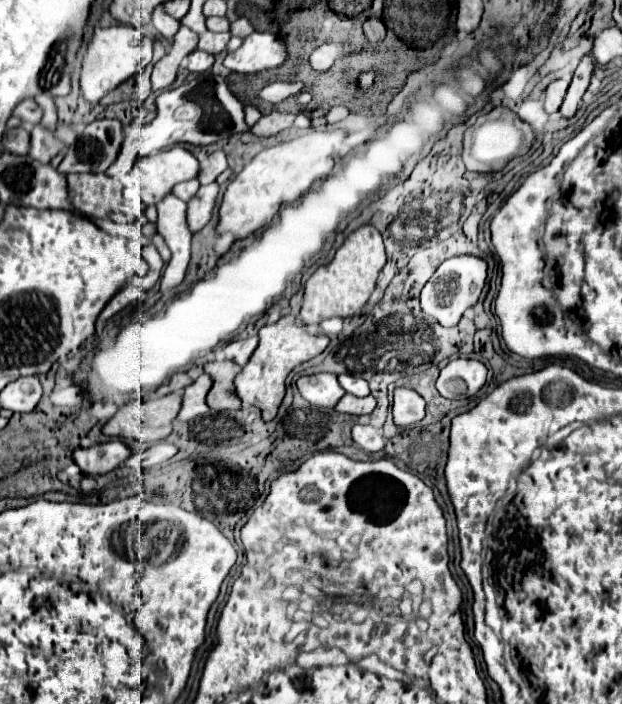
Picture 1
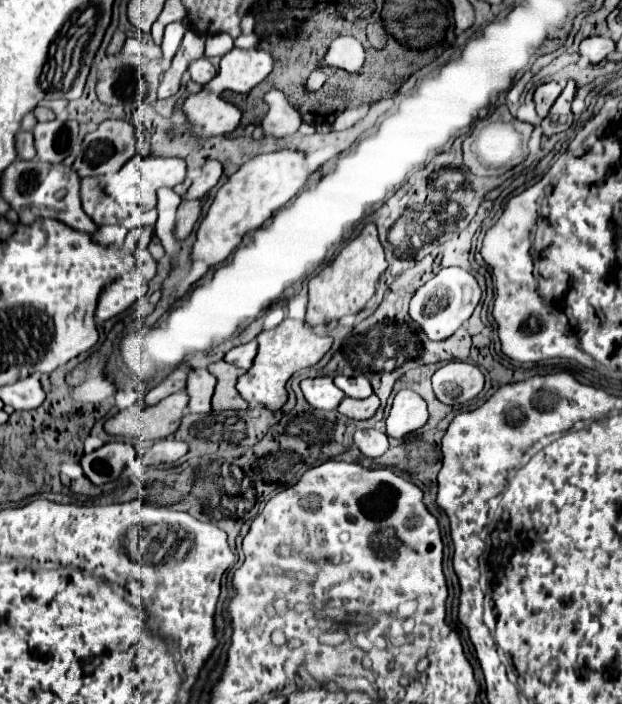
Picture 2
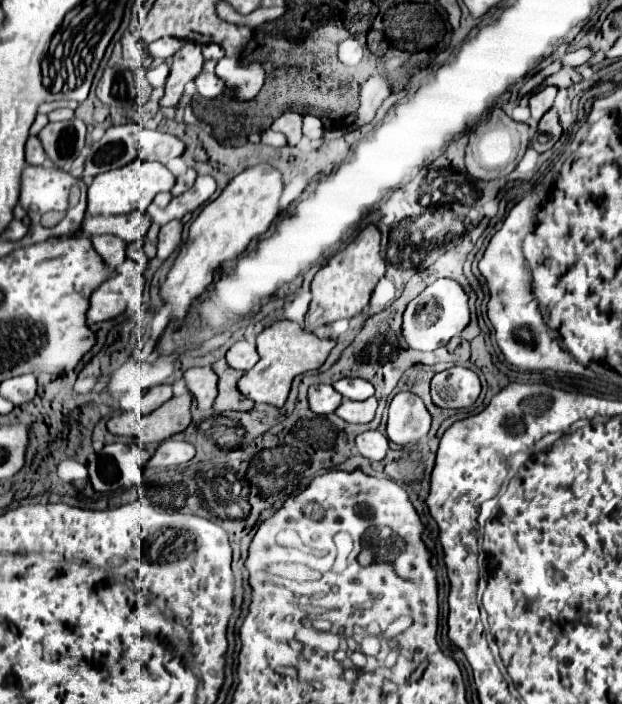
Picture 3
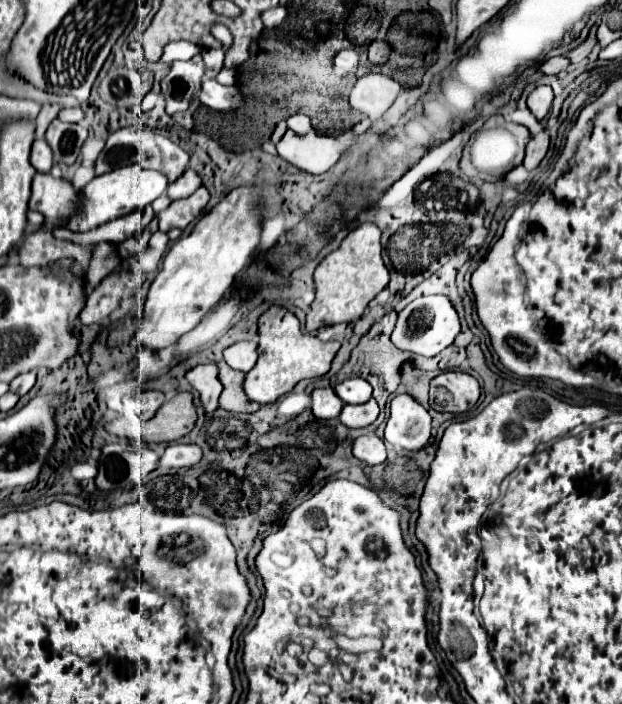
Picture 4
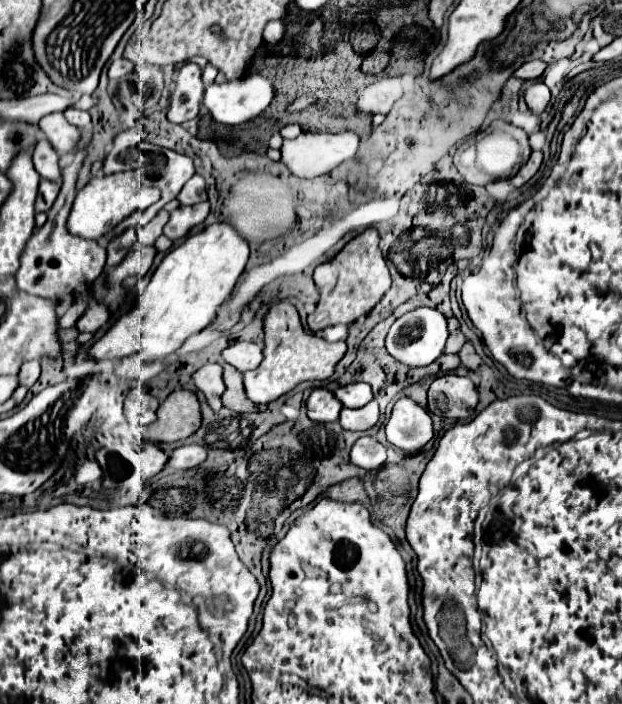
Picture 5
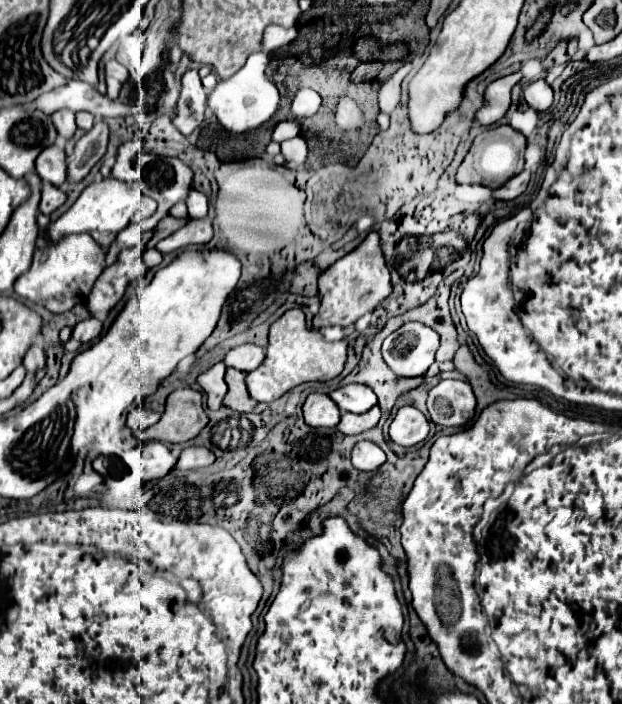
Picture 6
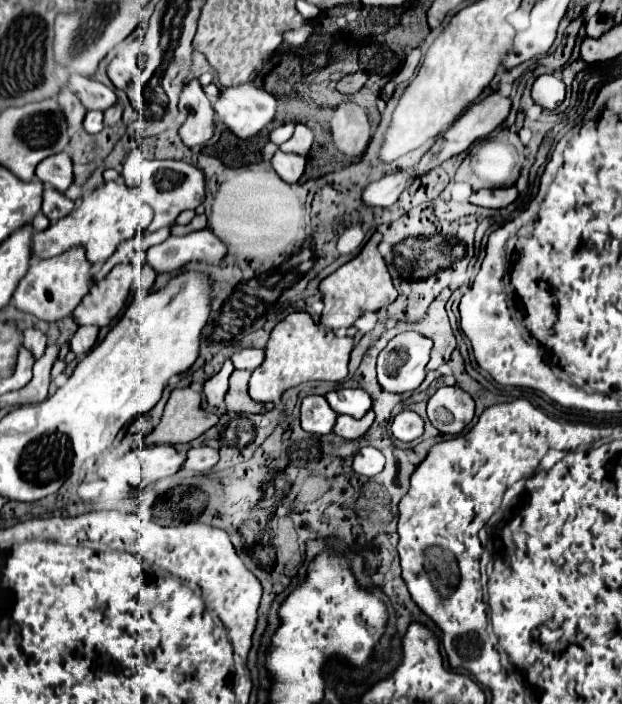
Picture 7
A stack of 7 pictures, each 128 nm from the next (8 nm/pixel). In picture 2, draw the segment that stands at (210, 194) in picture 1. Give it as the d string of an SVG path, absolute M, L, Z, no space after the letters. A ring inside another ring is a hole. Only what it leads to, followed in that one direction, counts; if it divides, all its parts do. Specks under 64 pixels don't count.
M182 200L178 208L178 226L176 226L176 236L178 240L184 240L192 234L200 214L202 214L202 200Z

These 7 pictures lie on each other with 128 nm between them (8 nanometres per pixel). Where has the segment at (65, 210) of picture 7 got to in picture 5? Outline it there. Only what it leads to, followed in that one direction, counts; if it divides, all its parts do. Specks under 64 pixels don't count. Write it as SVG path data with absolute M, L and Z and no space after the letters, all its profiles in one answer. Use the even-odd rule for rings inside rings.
M42 180L38 188L38 198L36 198L36 212L48 212L50 204L56 200L60 192L60 186L50 180Z

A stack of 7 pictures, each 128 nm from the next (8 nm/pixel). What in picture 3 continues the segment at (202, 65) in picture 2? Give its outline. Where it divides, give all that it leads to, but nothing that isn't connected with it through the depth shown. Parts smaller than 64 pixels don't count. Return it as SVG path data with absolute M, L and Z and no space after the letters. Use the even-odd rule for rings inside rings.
M200 72L194 78L194 84L204 98L216 98L224 90L224 82L216 74L208 74L208 72Z

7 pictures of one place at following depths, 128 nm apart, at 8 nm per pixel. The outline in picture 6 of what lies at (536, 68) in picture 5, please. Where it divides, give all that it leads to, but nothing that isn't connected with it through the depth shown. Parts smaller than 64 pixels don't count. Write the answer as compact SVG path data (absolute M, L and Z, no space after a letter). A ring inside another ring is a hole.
M514 72L514 74L508 74L504 78L498 78L494 80L488 88L486 88L486 94L484 94L484 106L476 112L476 120L480 124L492 124L492 122L498 122L508 106L510 106L510 92L512 92L512 86L516 82L520 82L522 74L520 72Z

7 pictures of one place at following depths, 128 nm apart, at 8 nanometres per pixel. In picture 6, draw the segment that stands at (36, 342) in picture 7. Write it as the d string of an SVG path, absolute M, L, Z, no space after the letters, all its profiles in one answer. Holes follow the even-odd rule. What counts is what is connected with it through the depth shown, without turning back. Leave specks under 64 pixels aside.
M34 344L30 350L28 350L28 354L24 356L24 368L26 368L26 372L28 374L36 374L36 372L40 372L42 368L44 368L44 364L46 364L46 358L44 358L44 350L42 350L42 346L40 344Z

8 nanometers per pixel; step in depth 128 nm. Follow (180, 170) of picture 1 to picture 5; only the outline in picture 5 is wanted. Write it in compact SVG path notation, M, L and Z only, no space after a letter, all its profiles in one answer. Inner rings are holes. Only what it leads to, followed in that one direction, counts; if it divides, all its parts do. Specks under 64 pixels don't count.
M116 172L102 178L92 178L74 198L72 210L68 214L66 228L70 234L80 238L98 240L106 236L118 222L134 214L136 210L146 210L160 198L160 190L156 186L146 186L134 172Z

